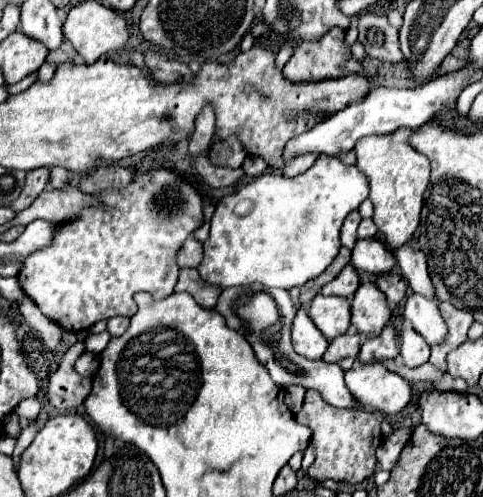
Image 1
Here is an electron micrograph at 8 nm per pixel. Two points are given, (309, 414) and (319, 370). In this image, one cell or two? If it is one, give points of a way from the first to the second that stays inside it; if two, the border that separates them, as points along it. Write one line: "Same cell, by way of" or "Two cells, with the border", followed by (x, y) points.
Two cells, with the border (306, 389), (317, 390), (323, 397), (323, 400), (331, 406), (335, 406), (335, 408), (345, 410), (360, 410), (363, 408)

